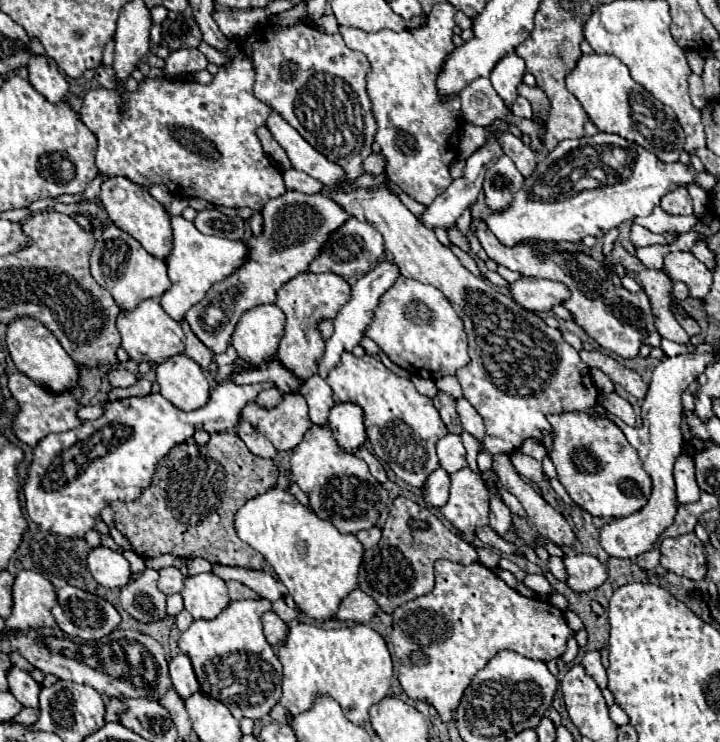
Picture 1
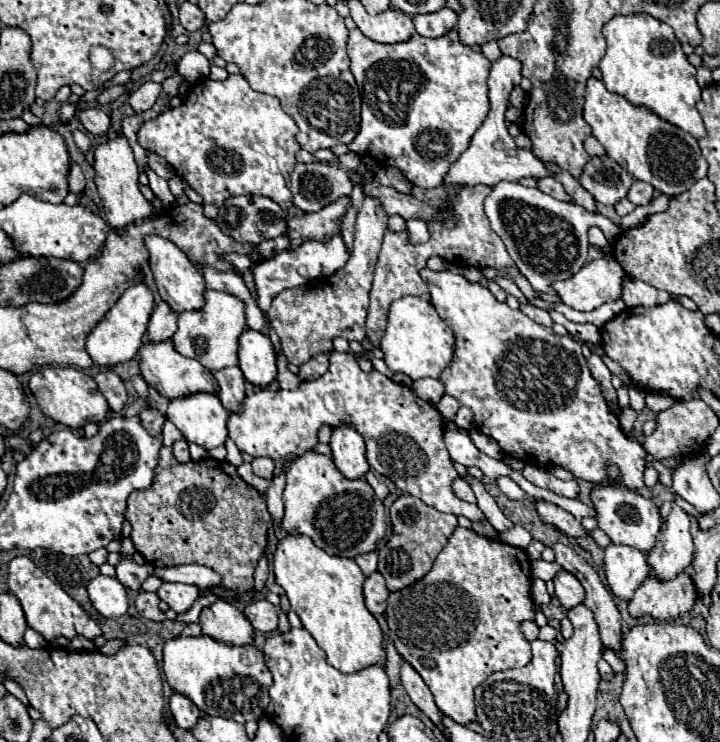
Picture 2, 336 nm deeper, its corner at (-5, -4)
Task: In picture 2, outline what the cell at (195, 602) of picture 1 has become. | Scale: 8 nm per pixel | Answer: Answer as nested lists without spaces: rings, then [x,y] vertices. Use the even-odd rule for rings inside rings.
[[[225,600],[203,608],[199,616],[199,626],[205,636],[217,642],[229,642],[231,646],[253,644],[255,638],[251,622],[231,602]]]

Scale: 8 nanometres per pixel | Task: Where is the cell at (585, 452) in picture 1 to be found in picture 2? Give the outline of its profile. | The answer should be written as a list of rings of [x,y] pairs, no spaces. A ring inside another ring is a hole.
[[[609,468],[609,476],[605,480],[605,486],[597,486],[597,490],[593,490],[593,494],[591,494],[593,506],[597,510],[599,528],[611,538],[613,544],[627,544],[627,546],[637,548],[641,552],[651,552],[651,548],[655,546],[657,532],[661,528],[659,510],[649,498],[639,496],[637,492],[633,492],[625,486],[619,486],[619,484],[607,486],[607,482],[613,482],[615,478],[617,478],[617,470]]]

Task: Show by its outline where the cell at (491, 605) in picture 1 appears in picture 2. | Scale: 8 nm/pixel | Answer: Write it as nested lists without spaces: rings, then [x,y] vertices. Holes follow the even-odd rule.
[[[457,526],[449,536],[447,546],[437,556],[433,568],[415,584],[389,594],[385,618],[389,626],[389,640],[395,642],[395,648],[403,660],[407,660],[421,674],[435,698],[437,708],[451,716],[457,724],[475,722],[475,686],[479,686],[489,674],[521,668],[531,658],[531,644],[521,632],[521,622],[535,618],[529,554],[523,548],[489,540],[471,528]]]

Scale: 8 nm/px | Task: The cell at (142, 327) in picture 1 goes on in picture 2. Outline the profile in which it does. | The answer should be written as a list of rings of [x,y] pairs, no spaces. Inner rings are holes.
[[[171,340],[169,342],[161,342],[161,344],[145,342],[139,348],[139,358],[141,358],[141,374],[143,374],[145,382],[151,388],[155,388],[161,396],[165,396],[169,400],[187,398],[187,396],[199,394],[199,392],[209,392],[209,394],[217,394],[219,392],[219,384],[213,378],[213,374],[205,366],[201,366],[195,358],[185,358],[177,350],[173,350]]]

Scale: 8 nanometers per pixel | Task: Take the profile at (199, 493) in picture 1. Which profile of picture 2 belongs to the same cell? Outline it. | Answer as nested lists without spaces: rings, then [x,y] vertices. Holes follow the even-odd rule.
[[[163,446],[159,450],[159,462],[157,462],[157,468],[155,468],[155,478],[153,478],[153,484],[147,488],[147,490],[135,490],[129,498],[127,498],[127,512],[125,512],[125,518],[131,522],[133,530],[131,530],[131,540],[137,548],[137,552],[143,554],[143,558],[151,564],[151,566],[181,566],[181,564],[201,564],[201,566],[209,566],[211,570],[215,570],[219,576],[221,576],[221,582],[219,582],[219,588],[225,588],[225,590],[235,590],[235,592],[247,592],[247,590],[253,590],[253,572],[257,568],[257,562],[267,546],[267,528],[271,524],[271,514],[267,512],[267,506],[265,506],[265,498],[263,494],[259,494],[253,486],[249,486],[239,474],[237,474],[237,468],[231,466],[229,462],[225,460],[213,460],[213,458],[207,458],[207,460],[199,460],[199,462],[187,462],[187,464],[181,464],[173,458],[173,452],[169,446]]]

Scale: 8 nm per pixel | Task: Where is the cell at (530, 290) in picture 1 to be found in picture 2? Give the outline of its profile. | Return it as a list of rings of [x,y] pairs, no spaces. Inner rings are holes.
[[[603,256],[585,264],[575,276],[565,282],[555,282],[553,288],[561,300],[575,310],[595,310],[605,302],[621,298],[625,270],[613,256]]]

